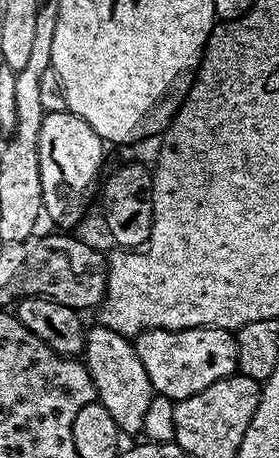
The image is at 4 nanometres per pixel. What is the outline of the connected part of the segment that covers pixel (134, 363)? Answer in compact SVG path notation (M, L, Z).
M100 323L90 326L85 333L85 352L83 360L89 369L93 385L96 388L98 402L111 414L122 434L126 436L141 433L144 414L148 404L155 396L147 371L139 360L134 342L117 331Z

